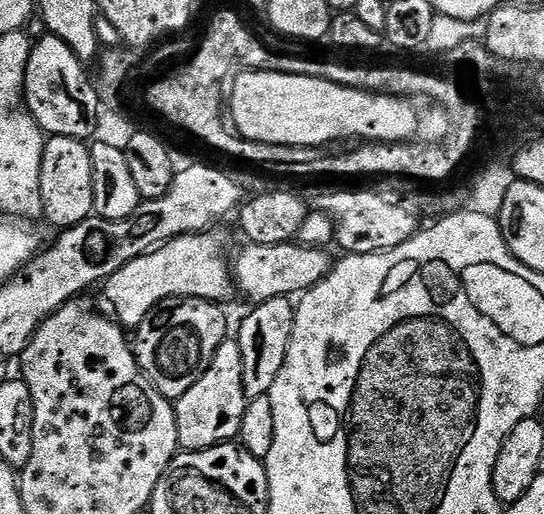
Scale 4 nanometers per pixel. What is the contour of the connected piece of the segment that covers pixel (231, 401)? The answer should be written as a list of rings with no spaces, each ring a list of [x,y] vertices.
[[[229,336],[222,344],[218,344],[218,352],[214,352],[214,360],[198,384],[175,399],[180,450],[209,450],[212,446],[231,443],[239,435],[242,416],[249,401],[242,388],[242,348],[235,337]]]

